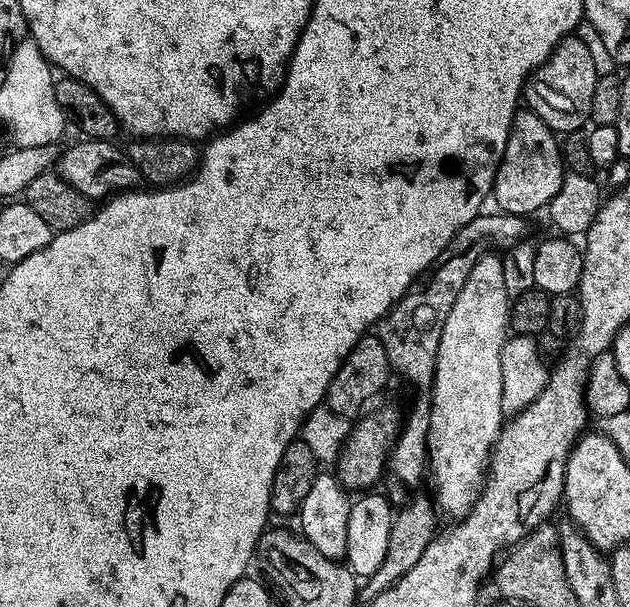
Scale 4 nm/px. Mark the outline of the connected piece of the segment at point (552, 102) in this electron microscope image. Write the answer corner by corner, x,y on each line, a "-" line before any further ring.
576,33
564,39
550,53
548,60
536,68
524,83
523,102
551,131
569,133
587,124
591,113
597,75
590,50

